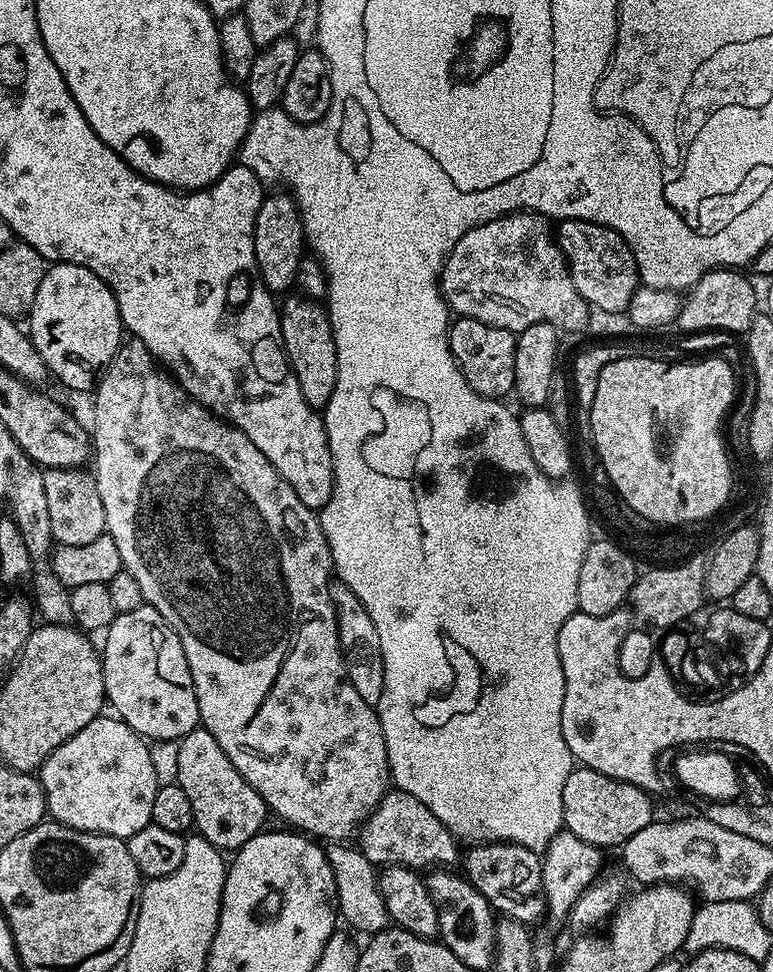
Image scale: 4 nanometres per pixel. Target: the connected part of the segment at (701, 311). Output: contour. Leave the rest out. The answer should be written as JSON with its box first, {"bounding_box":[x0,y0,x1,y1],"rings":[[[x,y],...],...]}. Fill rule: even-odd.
{"bounding_box":[675,268,757,334],"rings":[[[713,268],[687,289],[686,299],[680,305],[680,313],[676,315],[675,327],[681,328],[684,334],[715,331],[744,334],[757,314],[756,288],[740,270]]]}

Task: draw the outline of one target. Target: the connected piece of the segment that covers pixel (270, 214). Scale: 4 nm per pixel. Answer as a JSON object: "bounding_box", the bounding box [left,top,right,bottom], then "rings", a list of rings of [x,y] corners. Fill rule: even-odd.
{"bounding_box":[254,190,306,294],"rings":[[[276,190],[265,195],[262,206],[256,215],[254,226],[254,258],[258,262],[258,270],[262,282],[273,294],[287,293],[296,283],[298,266],[306,255],[306,241],[302,218],[295,200],[284,190]]]}

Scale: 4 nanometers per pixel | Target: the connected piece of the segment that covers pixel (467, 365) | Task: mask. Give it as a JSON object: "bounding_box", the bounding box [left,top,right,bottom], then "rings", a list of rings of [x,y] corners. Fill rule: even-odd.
{"bounding_box":[448,316,517,400],"rings":[[[461,316],[453,319],[448,325],[448,349],[452,351],[452,357],[460,367],[460,372],[466,378],[466,382],[480,396],[489,396],[491,400],[500,400],[504,395],[514,389],[514,354],[516,353],[517,333],[490,326],[486,322],[478,322],[469,316]]]}

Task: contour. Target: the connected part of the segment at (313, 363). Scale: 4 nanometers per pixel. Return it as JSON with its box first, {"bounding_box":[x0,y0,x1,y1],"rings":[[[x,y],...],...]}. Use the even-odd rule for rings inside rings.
{"bounding_box":[279,294,338,410],"rings":[[[292,294],[288,298],[289,300],[285,304],[283,301],[279,305],[284,353],[288,356],[288,364],[292,368],[294,378],[298,378],[298,386],[302,390],[302,398],[306,398],[306,402],[311,408],[323,410],[330,402],[330,394],[334,394],[334,382],[338,378],[338,354],[336,353],[336,343],[334,342],[328,310],[323,303],[310,300],[306,296]]]}

